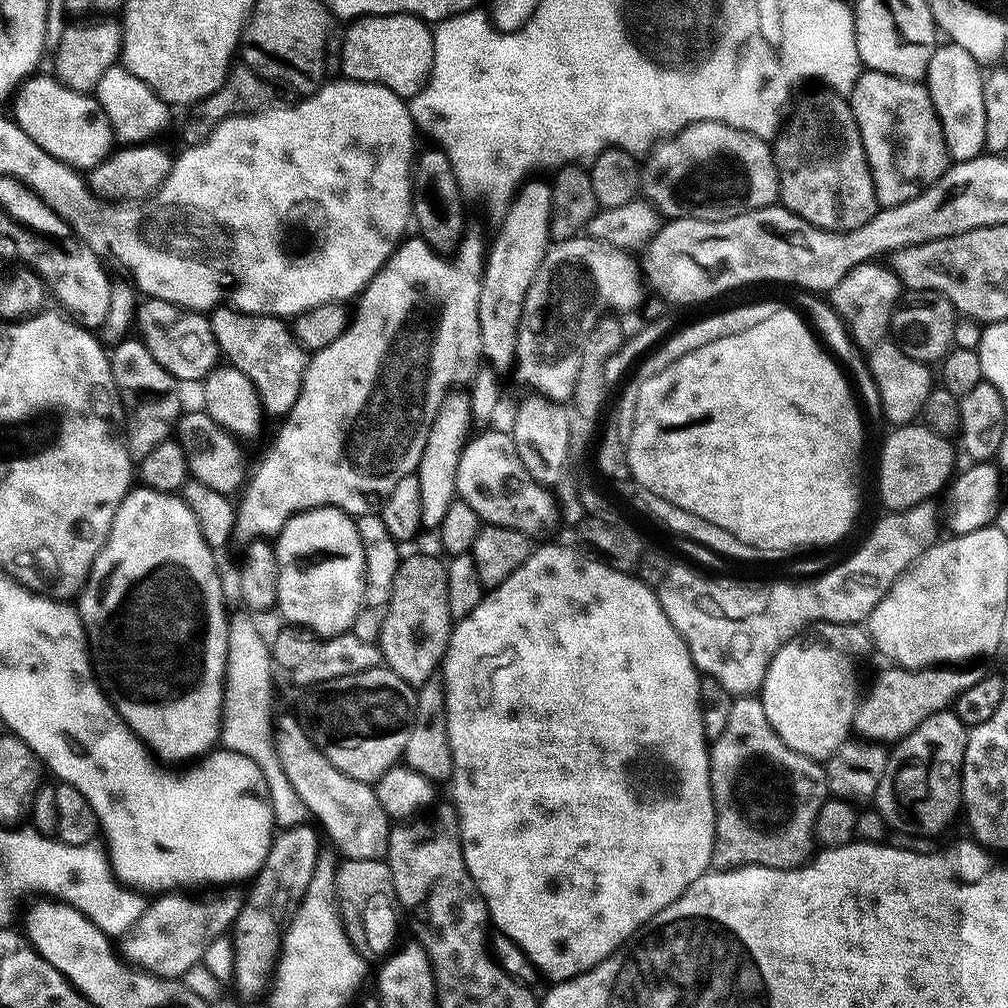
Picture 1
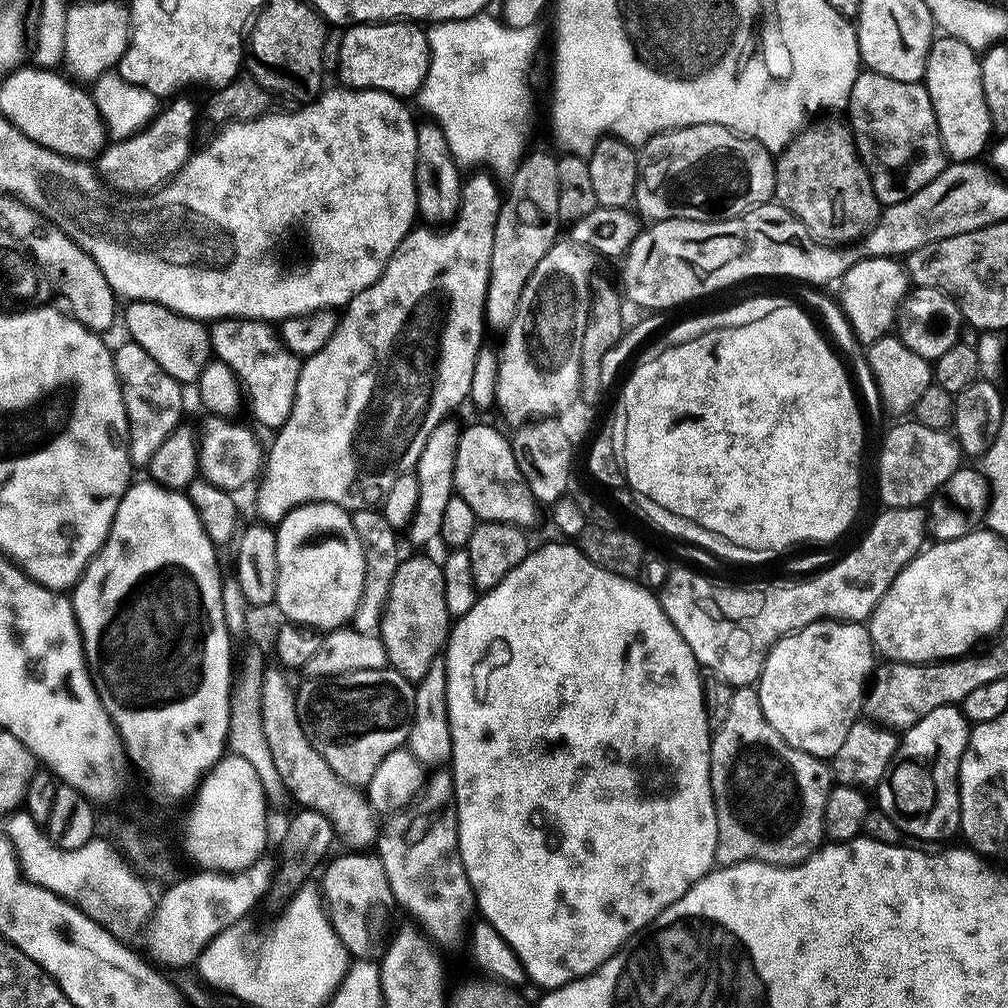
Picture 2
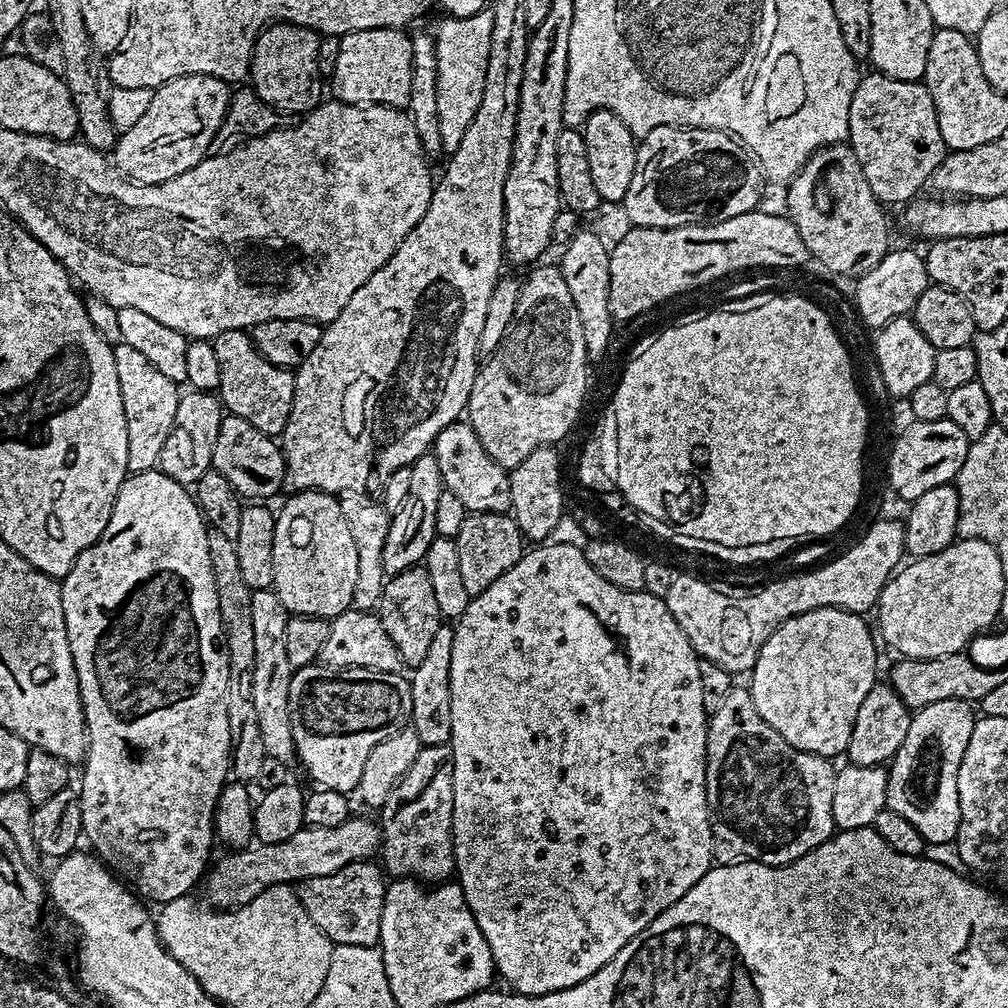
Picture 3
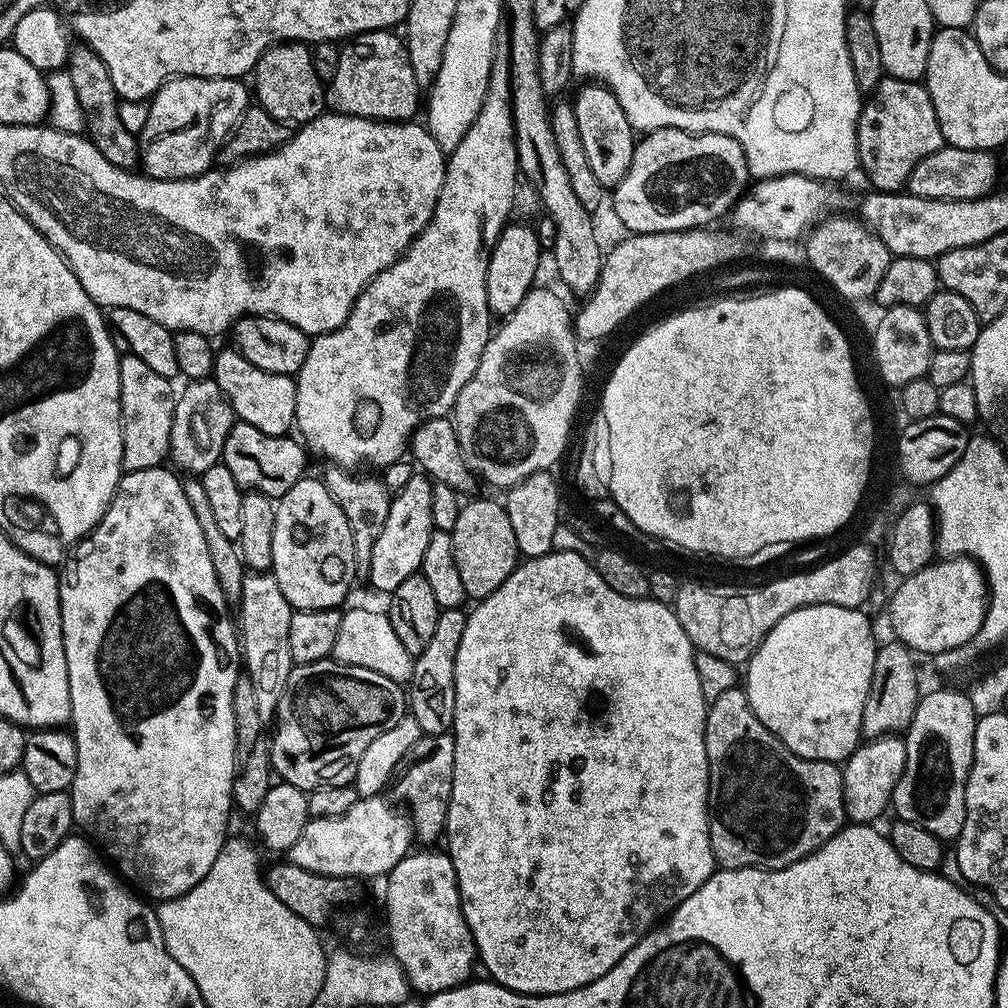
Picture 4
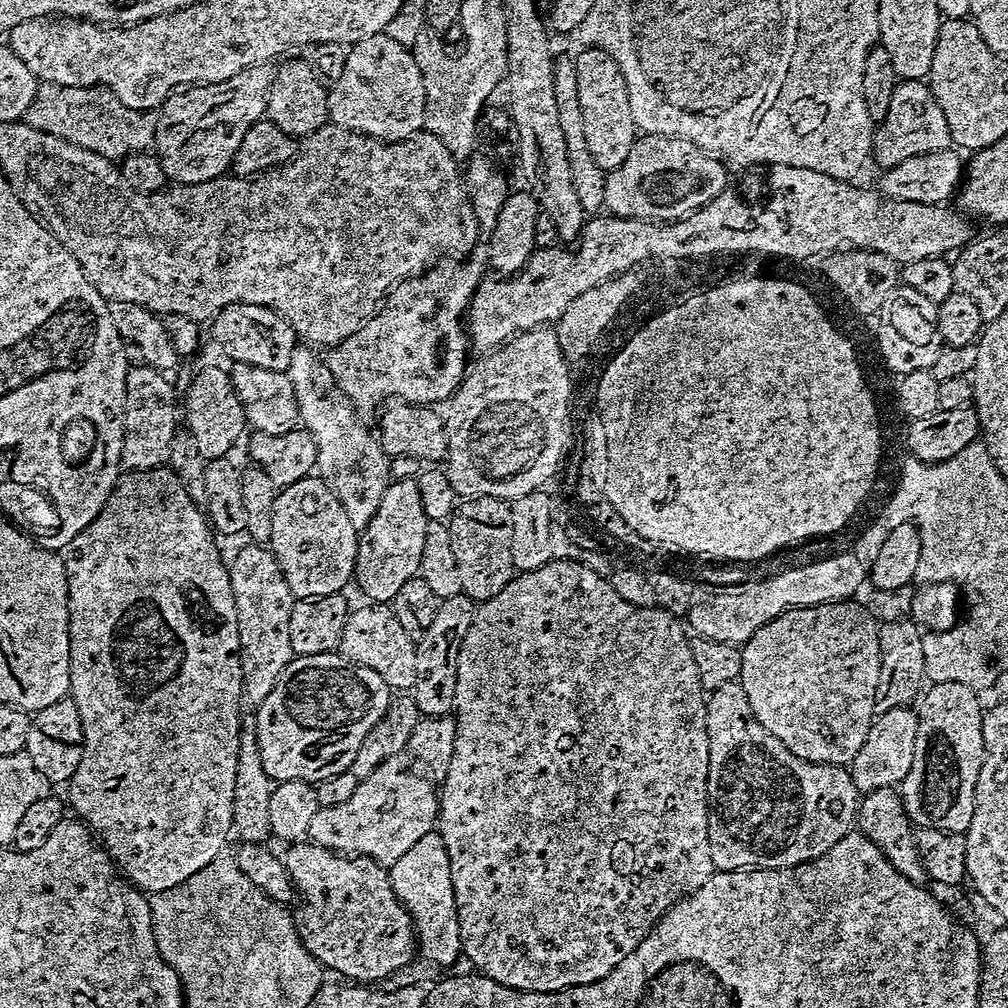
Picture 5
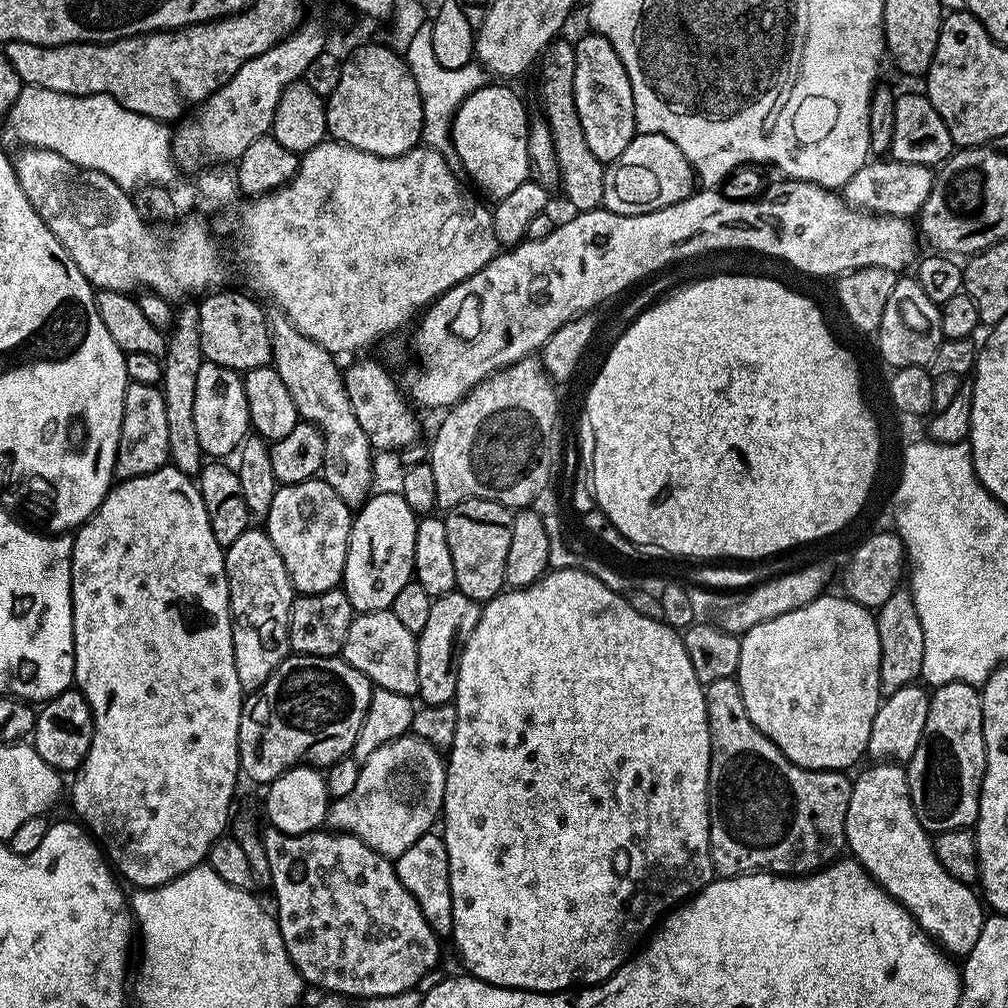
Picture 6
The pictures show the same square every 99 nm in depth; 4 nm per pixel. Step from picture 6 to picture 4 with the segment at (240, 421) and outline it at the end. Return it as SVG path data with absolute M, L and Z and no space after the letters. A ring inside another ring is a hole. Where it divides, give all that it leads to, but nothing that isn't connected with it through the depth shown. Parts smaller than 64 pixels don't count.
M189 380L183 386L185 388L179 389L176 397L174 426L170 426L168 450L171 463L176 463L175 467L181 473L199 474L221 463L226 434L230 434L234 423L234 413L216 380Z

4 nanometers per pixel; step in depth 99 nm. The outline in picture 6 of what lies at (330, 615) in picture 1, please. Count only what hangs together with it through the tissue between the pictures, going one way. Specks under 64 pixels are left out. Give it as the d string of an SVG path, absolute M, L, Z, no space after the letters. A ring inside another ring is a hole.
M322 478L277 487L266 517L266 531L270 542L274 542L274 550L286 562L290 582L297 593L318 594L343 581L353 515L350 505L338 498Z

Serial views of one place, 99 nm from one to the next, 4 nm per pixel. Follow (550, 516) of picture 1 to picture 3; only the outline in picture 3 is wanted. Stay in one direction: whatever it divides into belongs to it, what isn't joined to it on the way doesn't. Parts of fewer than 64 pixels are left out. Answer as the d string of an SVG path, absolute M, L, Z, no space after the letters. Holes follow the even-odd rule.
M457 422L443 428L435 438L434 455L445 489L457 496L469 513L507 513L511 509L509 473L498 462L494 462L490 454L486 454L471 424Z

